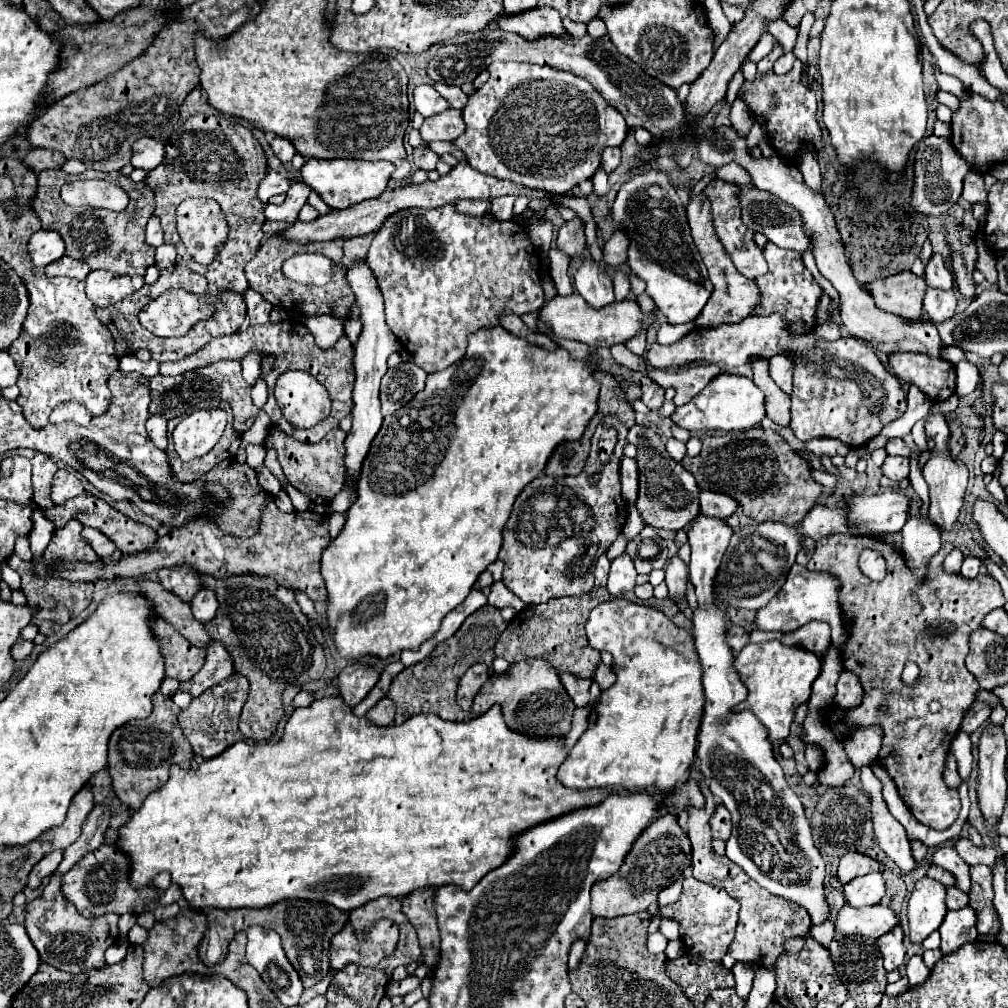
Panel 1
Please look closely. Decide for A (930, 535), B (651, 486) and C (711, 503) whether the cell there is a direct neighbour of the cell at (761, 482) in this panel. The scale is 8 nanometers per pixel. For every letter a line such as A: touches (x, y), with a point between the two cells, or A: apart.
A: apart
B: touches (692, 475)
C: touches (722, 492)

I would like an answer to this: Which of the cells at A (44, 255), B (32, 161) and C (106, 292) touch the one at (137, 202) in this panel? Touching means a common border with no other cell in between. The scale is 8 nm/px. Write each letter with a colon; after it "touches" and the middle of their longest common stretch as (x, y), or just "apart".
A: touches (58, 235)
B: touches (47, 169)
C: touches (116, 272)

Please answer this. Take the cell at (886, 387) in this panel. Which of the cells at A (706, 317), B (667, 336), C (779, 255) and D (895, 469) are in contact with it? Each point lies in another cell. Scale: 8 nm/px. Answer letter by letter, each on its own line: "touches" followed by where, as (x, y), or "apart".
A: touches (724, 323)
B: touches (678, 340)
C: touches (786, 322)
D: apart

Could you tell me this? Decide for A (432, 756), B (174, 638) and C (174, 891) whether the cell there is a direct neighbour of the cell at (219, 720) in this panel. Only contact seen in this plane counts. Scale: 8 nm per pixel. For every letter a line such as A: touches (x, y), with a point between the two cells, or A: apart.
A: touches (225, 749)
B: apart
C: apart

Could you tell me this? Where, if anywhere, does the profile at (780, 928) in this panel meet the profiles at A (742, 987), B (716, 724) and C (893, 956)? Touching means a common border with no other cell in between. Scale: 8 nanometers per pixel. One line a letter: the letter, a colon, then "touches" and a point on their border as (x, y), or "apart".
A: touches (748, 963)
B: touches (768, 890)
C: apart

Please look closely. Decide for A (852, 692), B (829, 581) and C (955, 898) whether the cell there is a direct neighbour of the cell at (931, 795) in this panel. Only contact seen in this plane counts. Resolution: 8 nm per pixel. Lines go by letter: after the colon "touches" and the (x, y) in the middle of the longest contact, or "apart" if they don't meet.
A: touches (861, 686)
B: touches (838, 599)
C: apart

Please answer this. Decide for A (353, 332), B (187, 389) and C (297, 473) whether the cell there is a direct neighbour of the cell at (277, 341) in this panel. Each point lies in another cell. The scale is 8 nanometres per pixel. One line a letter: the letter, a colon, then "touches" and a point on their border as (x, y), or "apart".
A: touches (348, 339)
B: touches (199, 367)
C: touches (296, 438)

